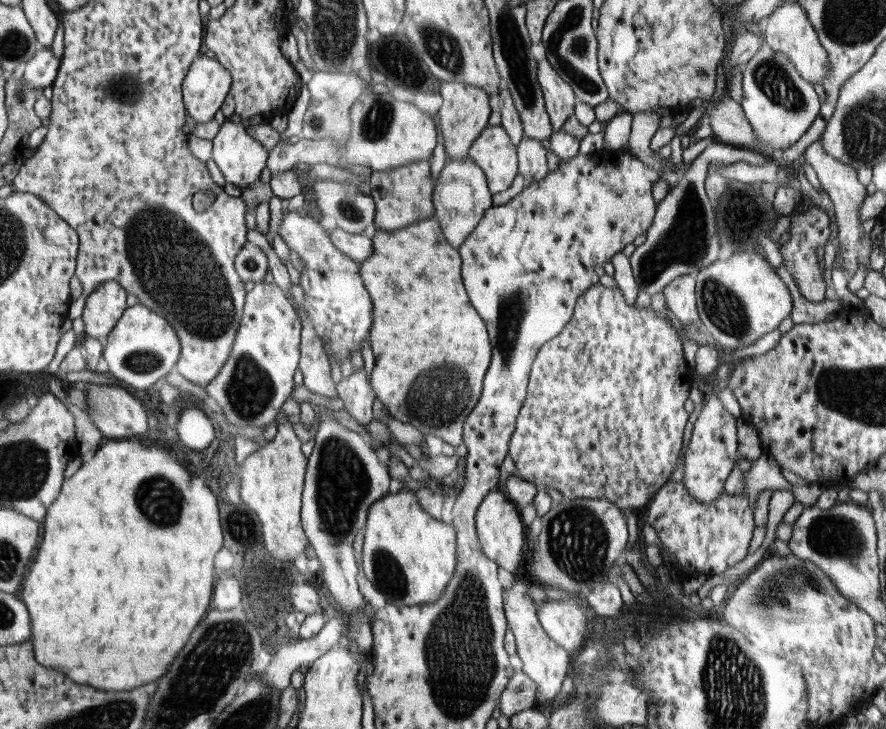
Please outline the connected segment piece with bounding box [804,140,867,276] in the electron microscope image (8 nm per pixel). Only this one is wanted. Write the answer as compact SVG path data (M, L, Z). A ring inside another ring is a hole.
M818 140L813 142L804 152L805 162L812 164L817 171L818 180L820 180L821 187L825 190L834 206L836 213L836 222L838 222L838 244L840 247L840 254L844 261L844 269L850 276L859 270L858 267L858 251L856 246L859 243L860 225L861 220L859 217L860 207L864 202L867 194L865 194L864 184L858 181L856 171L853 166L836 160L830 156L823 147L822 141Z

